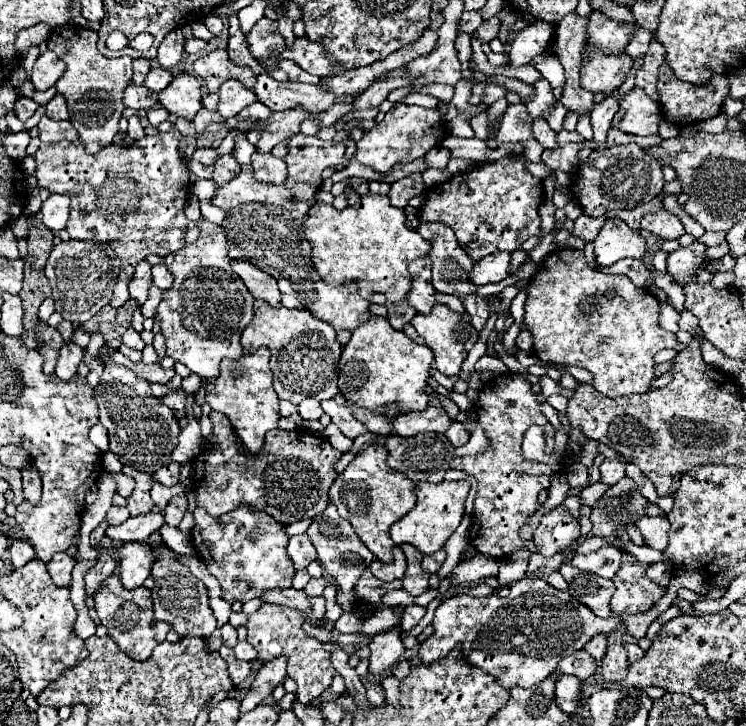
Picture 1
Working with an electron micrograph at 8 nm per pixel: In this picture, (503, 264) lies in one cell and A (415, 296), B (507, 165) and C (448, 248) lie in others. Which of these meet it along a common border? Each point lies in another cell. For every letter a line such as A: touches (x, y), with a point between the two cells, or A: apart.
A: apart
B: touches (493, 253)
C: touches (469, 274)

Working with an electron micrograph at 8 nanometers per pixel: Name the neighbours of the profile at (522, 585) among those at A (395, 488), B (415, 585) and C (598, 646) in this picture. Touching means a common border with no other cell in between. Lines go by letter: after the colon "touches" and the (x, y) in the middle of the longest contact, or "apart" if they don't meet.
A: apart
B: apart
C: touches (593, 636)

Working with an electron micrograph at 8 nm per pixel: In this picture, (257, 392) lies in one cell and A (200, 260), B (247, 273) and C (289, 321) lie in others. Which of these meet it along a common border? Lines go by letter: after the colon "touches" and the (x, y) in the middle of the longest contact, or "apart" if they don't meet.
A: touches (227, 357)
B: apart
C: touches (269, 366)

